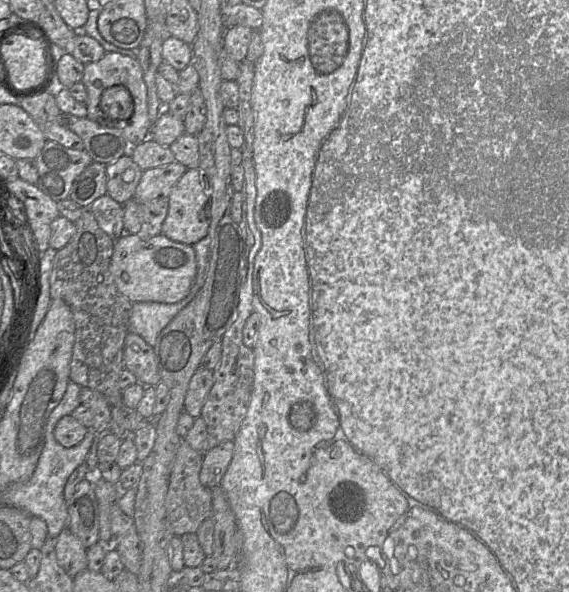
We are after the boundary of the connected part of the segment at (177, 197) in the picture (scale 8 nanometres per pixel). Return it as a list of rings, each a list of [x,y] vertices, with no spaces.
[[[199,168],[187,169],[168,197],[168,213],[162,224],[162,235],[172,241],[192,246],[208,234],[211,222],[211,196],[210,189],[206,193],[206,187],[204,171]]]

